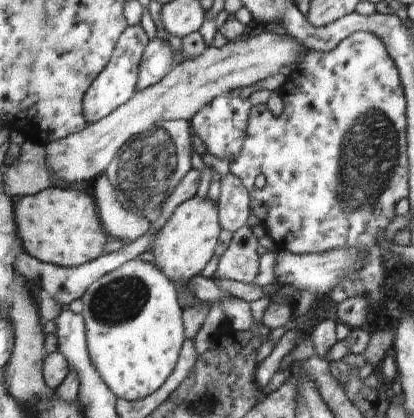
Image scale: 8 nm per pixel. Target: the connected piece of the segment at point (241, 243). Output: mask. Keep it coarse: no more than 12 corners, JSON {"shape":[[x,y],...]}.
{"shape":[[243,225],[217,265],[217,278],[253,283],[258,238]]}

